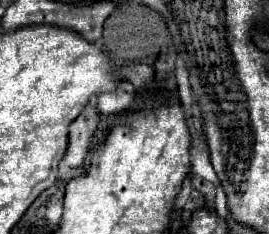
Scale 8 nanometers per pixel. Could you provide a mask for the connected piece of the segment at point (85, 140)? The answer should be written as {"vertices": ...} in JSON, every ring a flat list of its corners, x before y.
{"vertices":[[88,104,80,116,70,124,68,130,68,150,64,154,64,160,70,168,82,168,84,158,90,156,92,144,94,144,94,134,100,122,100,112]]}

